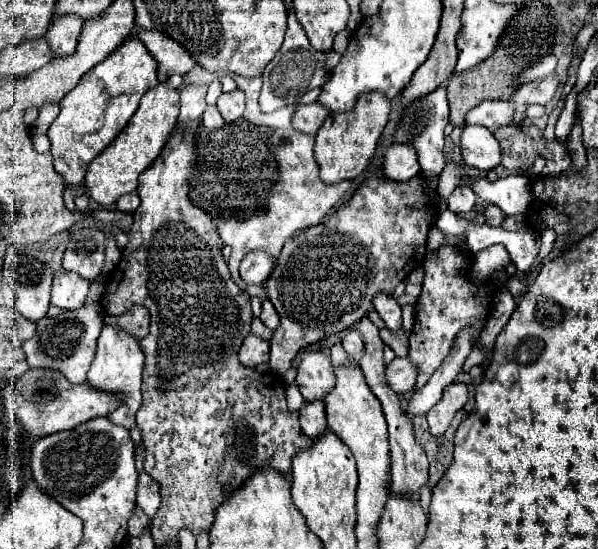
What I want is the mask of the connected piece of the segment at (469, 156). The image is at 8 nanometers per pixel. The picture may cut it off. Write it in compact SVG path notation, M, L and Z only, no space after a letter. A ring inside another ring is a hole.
M463 126L461 156L469 168L489 172L501 164L501 146L495 136L481 126Z

